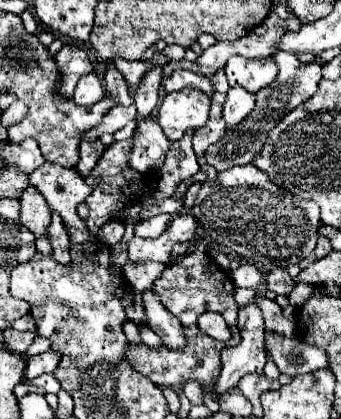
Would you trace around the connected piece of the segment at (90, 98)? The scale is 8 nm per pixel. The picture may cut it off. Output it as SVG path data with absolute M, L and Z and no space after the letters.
M90 72L78 80L78 86L74 90L76 104L92 106L102 98L104 98L104 86L102 86L102 80L96 76L96 72Z

